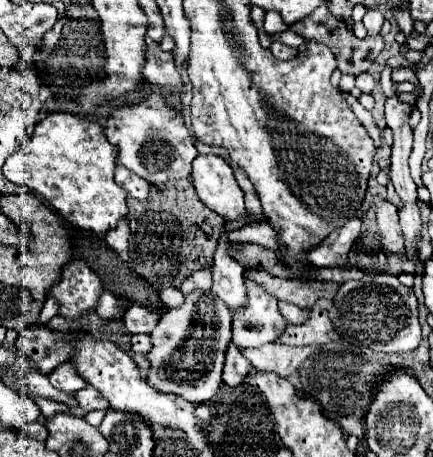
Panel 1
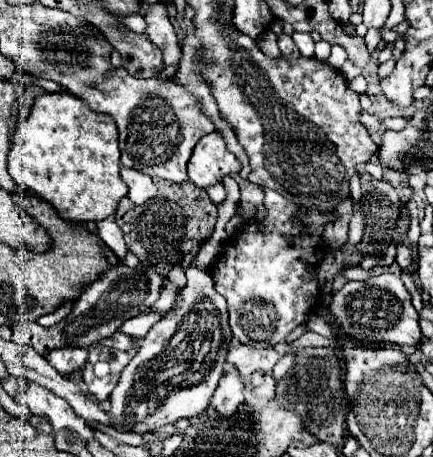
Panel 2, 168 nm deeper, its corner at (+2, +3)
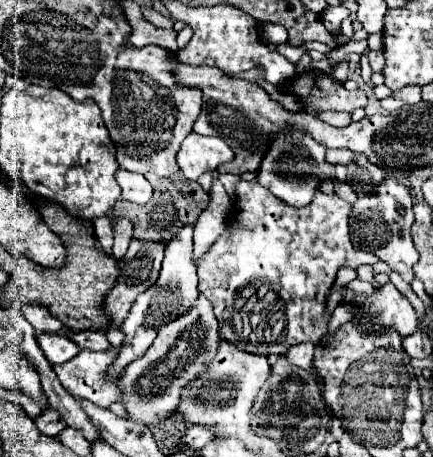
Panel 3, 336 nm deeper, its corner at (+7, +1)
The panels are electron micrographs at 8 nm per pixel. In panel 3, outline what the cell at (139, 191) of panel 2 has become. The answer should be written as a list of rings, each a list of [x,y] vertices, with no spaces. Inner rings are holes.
[[[119,168],[117,170],[117,182],[119,182],[121,190],[123,190],[123,198],[129,200],[129,202],[147,204],[151,200],[151,196],[153,196],[151,184],[141,174]]]

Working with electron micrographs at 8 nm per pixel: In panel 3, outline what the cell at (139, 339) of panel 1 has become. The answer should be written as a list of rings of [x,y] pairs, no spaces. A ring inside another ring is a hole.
[[[85,330],[85,332],[73,332],[69,336],[75,344],[79,344],[81,348],[87,348],[87,350],[107,350],[111,344],[107,342],[105,334],[101,332],[91,332],[91,330]]]

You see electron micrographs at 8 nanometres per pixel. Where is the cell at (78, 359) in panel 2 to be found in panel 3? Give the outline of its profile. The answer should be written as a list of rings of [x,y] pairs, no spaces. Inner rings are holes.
[[[43,332],[43,334],[37,334],[37,342],[51,364],[67,362],[69,358],[79,354],[79,346],[73,340],[69,340],[65,334]]]

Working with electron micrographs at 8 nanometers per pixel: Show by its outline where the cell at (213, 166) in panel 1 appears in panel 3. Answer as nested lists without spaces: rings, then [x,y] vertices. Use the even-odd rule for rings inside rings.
[[[191,132],[177,154],[177,162],[185,178],[197,180],[205,172],[217,170],[221,164],[233,160],[233,150],[217,136],[201,136]]]

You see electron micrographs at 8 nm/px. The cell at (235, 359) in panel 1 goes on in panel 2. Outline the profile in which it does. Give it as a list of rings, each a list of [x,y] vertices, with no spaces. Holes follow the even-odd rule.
[[[230,368],[222,380],[220,380],[220,386],[216,388],[216,394],[214,394],[214,400],[212,400],[212,406],[224,414],[224,416],[230,416],[236,412],[236,408],[244,402],[244,380],[238,372],[238,368]]]

